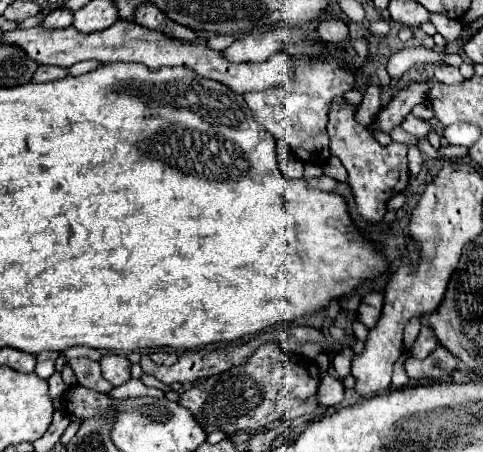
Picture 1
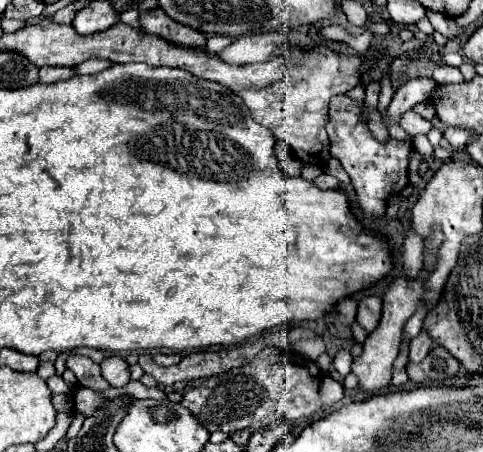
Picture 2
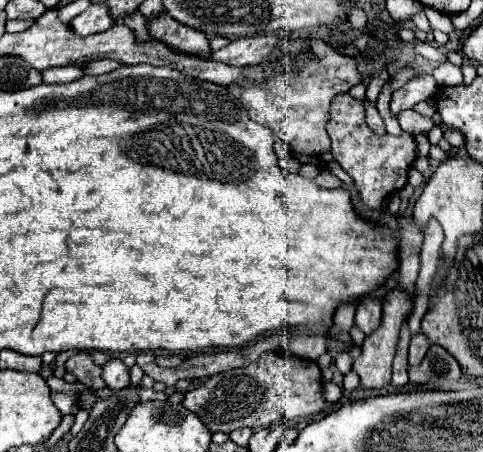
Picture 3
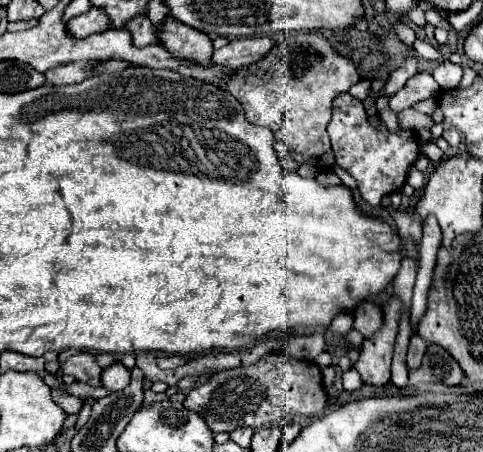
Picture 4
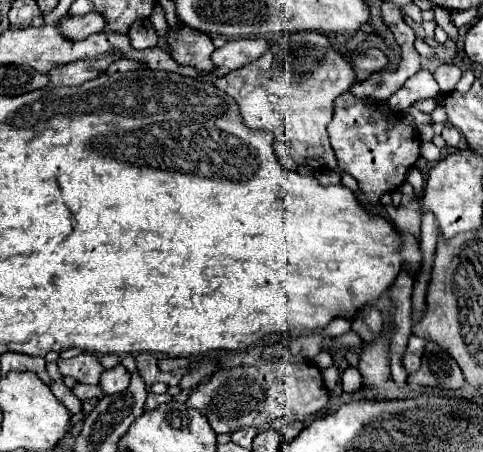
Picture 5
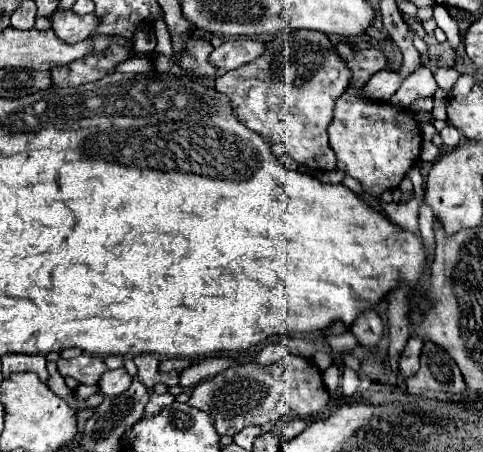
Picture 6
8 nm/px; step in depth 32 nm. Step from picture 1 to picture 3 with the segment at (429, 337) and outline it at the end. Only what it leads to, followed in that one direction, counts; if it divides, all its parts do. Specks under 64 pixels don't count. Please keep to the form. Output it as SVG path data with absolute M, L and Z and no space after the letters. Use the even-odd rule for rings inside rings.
M416 334L416 336L412 336L412 340L410 340L408 364L410 364L410 366L418 366L418 364L422 362L424 354L428 352L428 348L430 348L430 342L426 340L426 336L422 336L422 334Z

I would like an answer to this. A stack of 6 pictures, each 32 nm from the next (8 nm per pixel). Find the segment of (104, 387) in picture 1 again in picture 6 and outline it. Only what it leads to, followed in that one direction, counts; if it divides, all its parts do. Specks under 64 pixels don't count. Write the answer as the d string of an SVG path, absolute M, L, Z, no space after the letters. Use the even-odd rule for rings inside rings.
M80 354L70 360L60 358L56 364L58 364L58 372L64 378L72 376L80 384L98 384L100 376L106 372L104 360L100 356L92 356L92 354Z

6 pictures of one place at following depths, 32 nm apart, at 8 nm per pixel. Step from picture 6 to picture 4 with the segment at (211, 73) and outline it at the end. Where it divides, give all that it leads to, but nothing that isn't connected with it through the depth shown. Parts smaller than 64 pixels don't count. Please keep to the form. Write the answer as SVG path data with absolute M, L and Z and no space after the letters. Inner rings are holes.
M178 20L164 22L162 30L158 32L160 42L172 52L172 56L178 56L178 60L196 60L196 64L212 64L212 40L190 26L184 26Z

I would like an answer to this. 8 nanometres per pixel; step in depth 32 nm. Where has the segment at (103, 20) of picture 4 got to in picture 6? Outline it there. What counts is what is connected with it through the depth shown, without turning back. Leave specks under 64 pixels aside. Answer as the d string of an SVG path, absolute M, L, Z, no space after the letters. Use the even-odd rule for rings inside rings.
M56 10L52 16L52 28L62 42L76 44L86 40L98 28L98 18L94 14L78 16L72 10Z

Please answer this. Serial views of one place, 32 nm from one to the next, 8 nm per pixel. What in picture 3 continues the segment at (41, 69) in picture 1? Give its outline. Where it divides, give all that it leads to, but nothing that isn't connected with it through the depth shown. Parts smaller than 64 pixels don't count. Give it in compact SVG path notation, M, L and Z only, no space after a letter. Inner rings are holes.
M68 64L60 68L48 68L42 72L46 84L66 84L84 78L84 64Z

